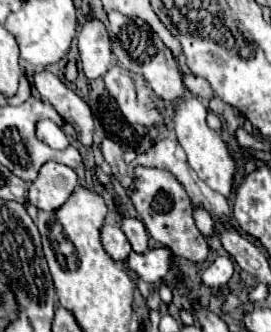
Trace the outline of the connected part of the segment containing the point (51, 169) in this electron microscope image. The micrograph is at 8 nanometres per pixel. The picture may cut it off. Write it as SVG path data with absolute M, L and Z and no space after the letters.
M47 161L29 187L29 201L43 211L59 209L77 185L77 173L67 165Z

